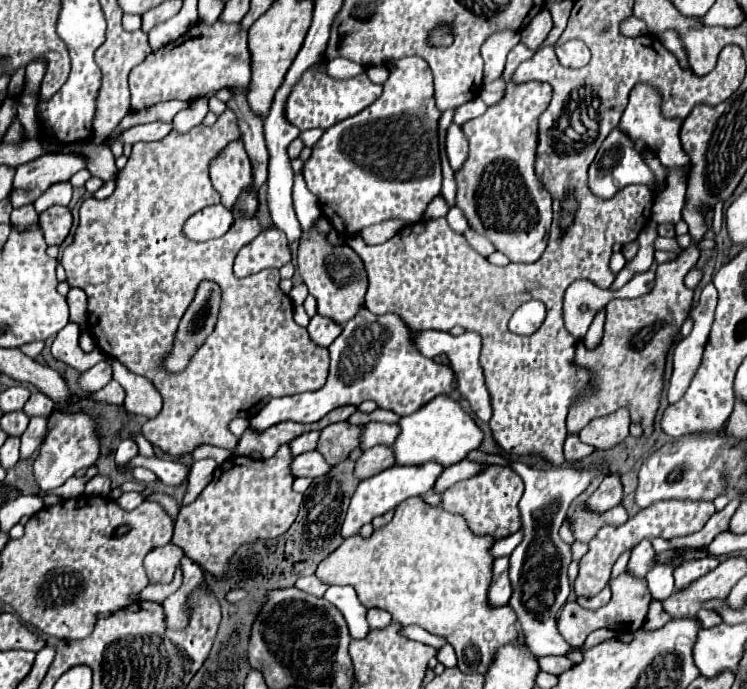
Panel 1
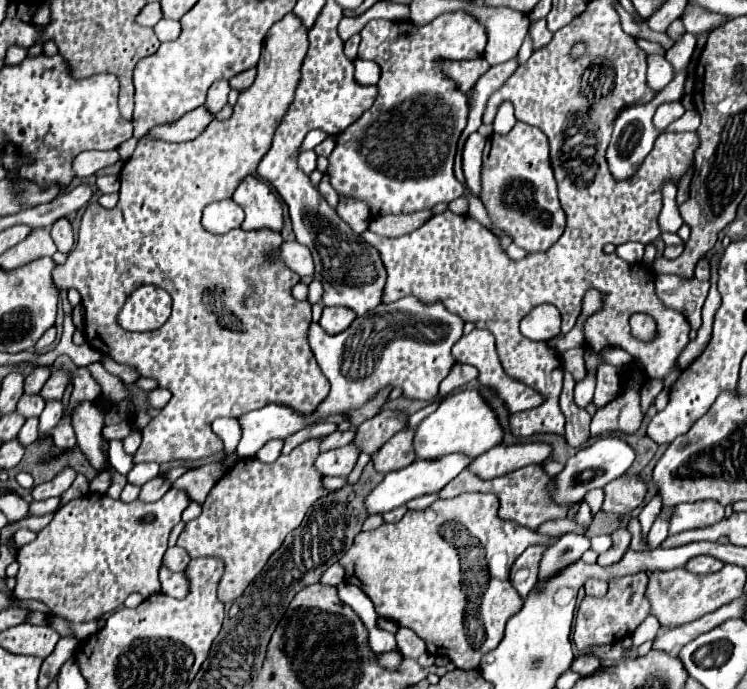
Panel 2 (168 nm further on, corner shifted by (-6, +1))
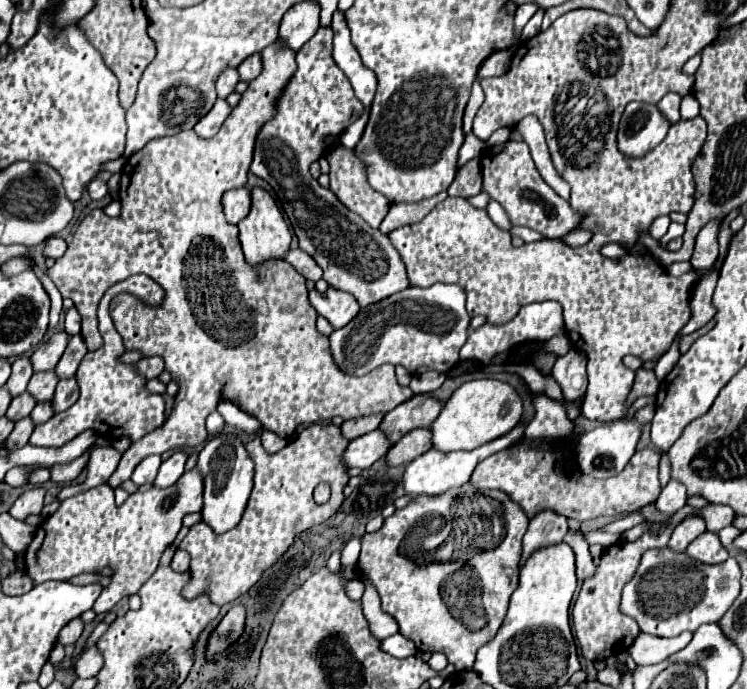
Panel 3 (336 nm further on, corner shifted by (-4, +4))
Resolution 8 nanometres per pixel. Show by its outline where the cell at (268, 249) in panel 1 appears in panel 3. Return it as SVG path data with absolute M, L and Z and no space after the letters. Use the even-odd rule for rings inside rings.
M295 248L295 250L289 250L287 252L287 256L285 256L285 260L295 268L295 270L299 270L299 274L303 274L305 278L309 278L309 280L319 280L321 278L321 270L319 270L319 266L315 266L315 260L309 256L309 254L305 254L303 250L299 250L299 248Z

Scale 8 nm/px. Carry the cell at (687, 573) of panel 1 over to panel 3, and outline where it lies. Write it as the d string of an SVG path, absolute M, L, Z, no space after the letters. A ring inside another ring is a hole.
M705 532L697 540L693 540L687 548L687 554L703 564L721 564L729 558L729 552L721 546L717 534Z

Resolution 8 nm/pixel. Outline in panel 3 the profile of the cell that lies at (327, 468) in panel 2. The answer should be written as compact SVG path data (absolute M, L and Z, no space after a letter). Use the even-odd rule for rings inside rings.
M373 430L349 442L349 446L343 452L343 464L347 468L369 468L375 460L387 454L389 446L391 444L385 438L385 434L381 434L381 430Z

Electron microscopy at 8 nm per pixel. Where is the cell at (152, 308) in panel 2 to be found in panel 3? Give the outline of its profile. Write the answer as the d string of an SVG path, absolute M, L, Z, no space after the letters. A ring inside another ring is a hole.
M139 274L139 276L131 276L123 282L117 282L115 286L111 286L101 304L99 304L99 332L105 340L105 346L101 350L95 352L87 352L83 356L83 362L79 364L77 372L75 372L75 380L79 382L79 400L67 408L65 412L53 414L51 420L47 420L47 424L43 426L35 426L29 444L33 446L63 446L65 442L69 442L71 438L75 438L79 432L93 428L99 434L107 434L109 438L121 438L129 436L131 440L139 440L141 436L145 436L147 432L159 428L165 420L165 400L159 394L149 394L145 390L145 378L139 378L139 374L135 374L135 366L133 364L119 364L117 358L125 352L123 350L123 342L121 336L117 336L117 330L113 326L113 318L109 312L109 304L113 300L115 294L133 294L139 300L157 300L155 306L159 306L163 302L163 288L159 284L155 284L149 276Z

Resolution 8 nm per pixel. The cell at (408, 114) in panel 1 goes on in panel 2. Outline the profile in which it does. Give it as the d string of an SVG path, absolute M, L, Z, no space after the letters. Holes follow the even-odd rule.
M443 13L429 25L387 19L369 21L365 29L361 29L359 57L371 59L381 67L381 79L377 83L379 95L373 107L339 135L327 169L335 191L367 201L367 205L371 207L371 217L415 213L431 209L441 201L453 201L461 197L465 193L465 185L459 183L453 175L453 159L457 153L459 135L467 125L469 103L467 93L457 89L457 83L441 71L439 63L479 59L483 57L485 45L485 29L481 29L481 23L469 13Z

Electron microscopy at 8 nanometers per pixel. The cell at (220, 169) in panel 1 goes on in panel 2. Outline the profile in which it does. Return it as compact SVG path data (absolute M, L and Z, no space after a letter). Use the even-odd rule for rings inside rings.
M249 175L241 181L237 191L233 193L233 201L237 201L245 211L245 221L241 229L257 231L271 229L281 233L283 229L283 209L279 197L267 187L267 183Z

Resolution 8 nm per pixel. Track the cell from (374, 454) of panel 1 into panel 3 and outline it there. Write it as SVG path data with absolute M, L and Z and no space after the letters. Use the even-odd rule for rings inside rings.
M415 428L409 434L405 434L399 442L395 442L389 452L385 454L385 462L389 466L403 466L417 456L431 450L431 436L427 428Z

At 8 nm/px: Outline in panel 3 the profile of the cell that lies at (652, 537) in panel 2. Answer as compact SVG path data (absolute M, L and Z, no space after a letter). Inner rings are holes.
M671 480L663 490L661 490L661 496L657 498L655 506L657 510L663 514L663 516L673 516L677 514L687 502L687 494L683 490L683 484L681 482L675 482Z

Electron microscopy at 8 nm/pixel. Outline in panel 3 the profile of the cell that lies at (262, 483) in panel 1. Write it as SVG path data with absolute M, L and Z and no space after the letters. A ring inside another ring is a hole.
M317 422L307 426L295 442L289 442L277 454L267 454L259 438L247 442L245 448L255 462L255 476L241 522L223 534L215 534L211 526L199 522L179 544L179 548L191 554L193 582L185 588L187 598L207 592L217 606L237 600L259 580L263 570L277 562L299 532L327 520L345 500L343 488L349 476L341 464L341 454L347 448L347 440L335 424ZM321 482L331 486L331 498L325 504L313 500L313 490Z

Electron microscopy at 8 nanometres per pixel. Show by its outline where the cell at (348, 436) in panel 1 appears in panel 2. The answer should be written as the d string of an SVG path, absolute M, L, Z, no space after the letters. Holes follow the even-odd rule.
M385 409L381 411L377 417L365 421L355 435L355 445L363 451L363 453L377 453L395 433L399 433L401 429L407 427L409 415L403 411L391 411Z

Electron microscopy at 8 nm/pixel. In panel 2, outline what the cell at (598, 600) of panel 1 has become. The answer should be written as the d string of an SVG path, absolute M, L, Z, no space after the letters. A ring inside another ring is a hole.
M589 579L589 581L585 581L583 589L585 589L587 595L603 597L603 595L607 593L607 581L601 581L601 579Z

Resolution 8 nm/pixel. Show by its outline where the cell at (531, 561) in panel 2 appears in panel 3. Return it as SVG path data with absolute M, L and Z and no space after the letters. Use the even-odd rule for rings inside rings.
M545 510L543 514L537 514L535 518L531 518L527 534L523 536L523 554L521 554L519 566L523 566L533 552L563 542L563 536L567 534L567 530L569 530L567 518L551 510Z

